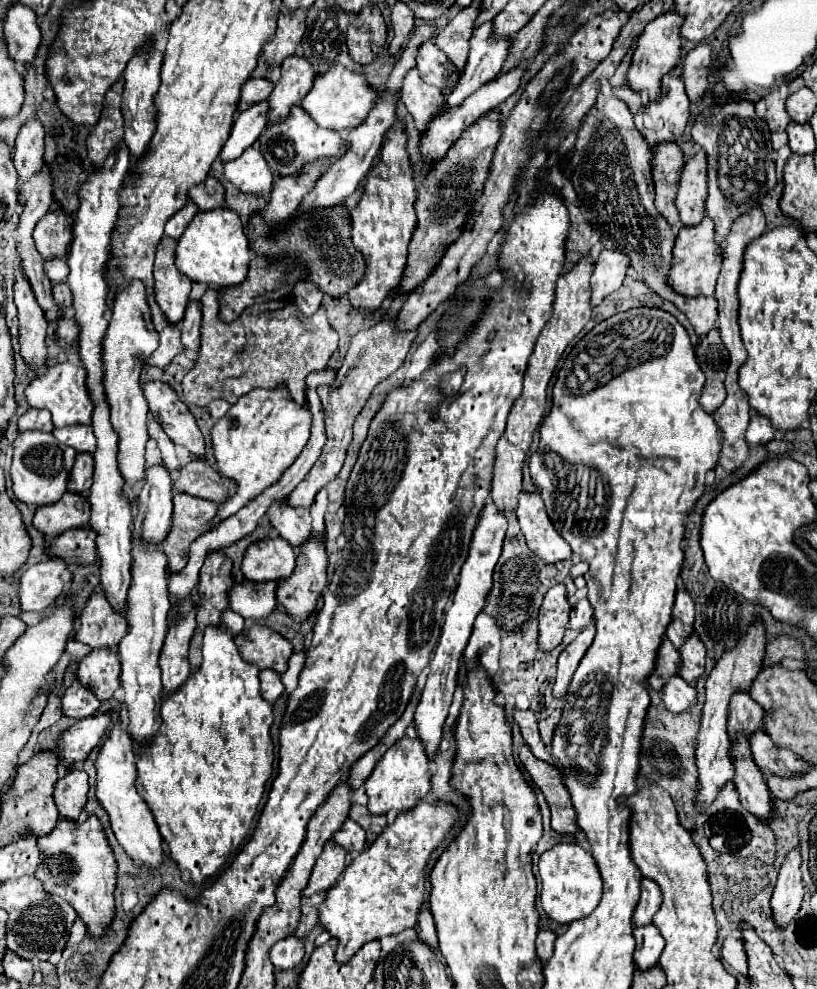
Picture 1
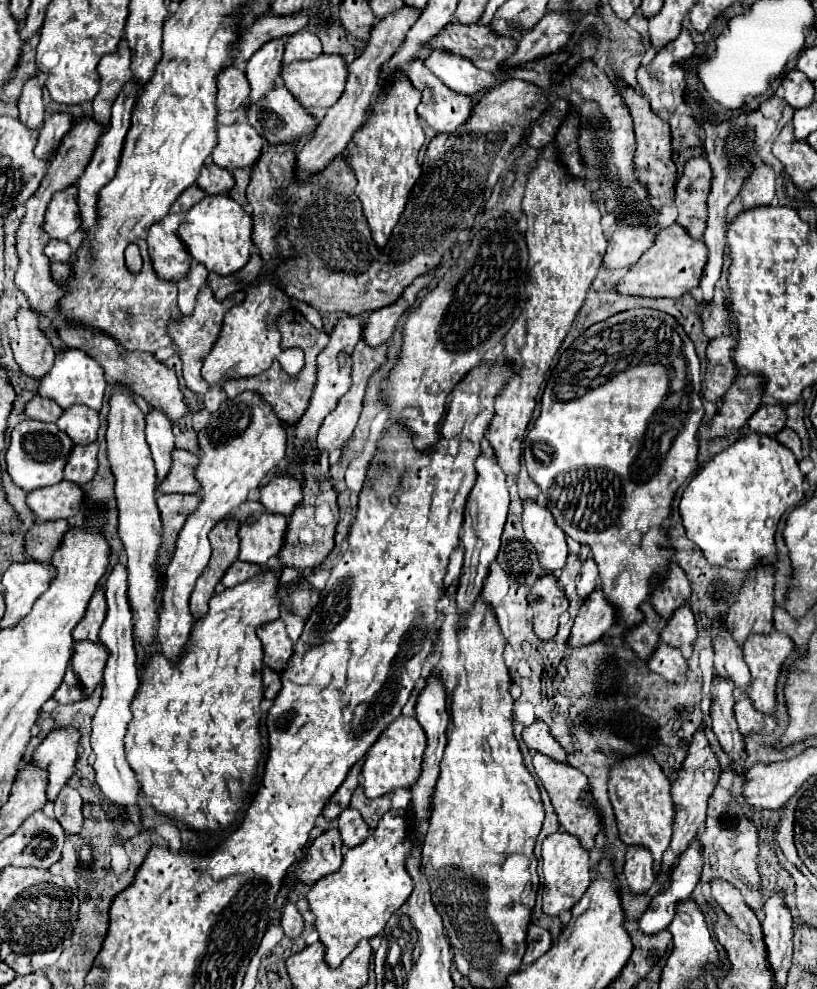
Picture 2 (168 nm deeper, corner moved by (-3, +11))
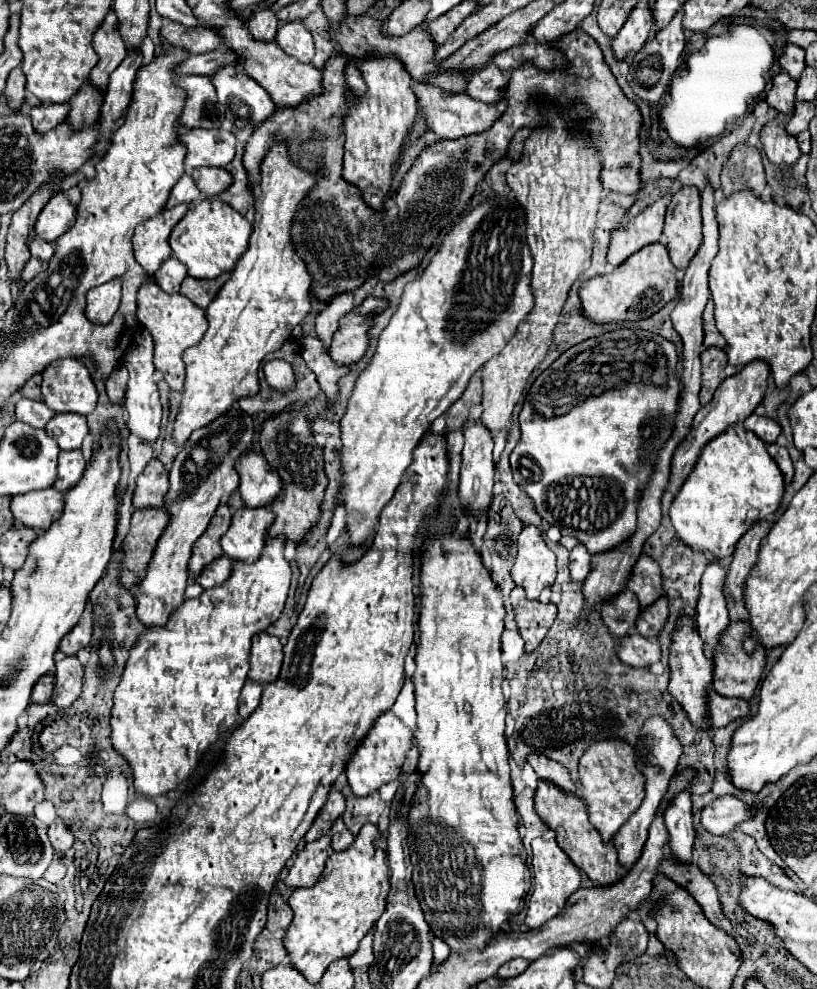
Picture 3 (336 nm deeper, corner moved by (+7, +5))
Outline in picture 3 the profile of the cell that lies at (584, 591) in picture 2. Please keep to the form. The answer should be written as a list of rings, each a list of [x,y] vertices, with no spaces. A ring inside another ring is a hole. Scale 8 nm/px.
[[[578,544],[570,550],[570,574],[574,580],[584,580],[590,572],[590,554],[584,544]]]

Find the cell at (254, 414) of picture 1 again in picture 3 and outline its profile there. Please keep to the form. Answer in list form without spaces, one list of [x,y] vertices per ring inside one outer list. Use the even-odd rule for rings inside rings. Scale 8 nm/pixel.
[[[234,406],[228,414],[222,414],[222,418],[216,418],[210,426],[196,430],[186,442],[186,446],[178,452],[170,468],[170,486],[164,494],[162,506],[162,510],[170,516],[170,522],[158,538],[146,576],[140,582],[140,590],[136,592],[136,616],[146,628],[164,626],[166,618],[170,616],[170,610],[184,602],[192,546],[210,524],[210,518],[214,516],[214,510],[220,500],[224,496],[230,496],[238,488],[234,460],[248,452],[252,436],[252,418]]]

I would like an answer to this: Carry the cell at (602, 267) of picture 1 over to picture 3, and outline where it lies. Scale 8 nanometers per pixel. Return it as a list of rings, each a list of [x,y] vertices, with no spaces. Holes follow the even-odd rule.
[[[660,198],[654,204],[650,204],[646,210],[642,210],[638,218],[632,220],[628,226],[616,228],[610,240],[608,264],[616,268],[620,262],[624,262],[640,248],[658,242],[664,226],[664,214],[666,214],[666,200]]]

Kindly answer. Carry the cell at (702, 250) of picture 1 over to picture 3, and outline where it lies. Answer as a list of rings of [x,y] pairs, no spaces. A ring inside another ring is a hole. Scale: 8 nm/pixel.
[[[660,242],[644,246],[610,274],[602,274],[580,284],[578,296],[582,304],[582,316],[594,324],[644,320],[664,308],[678,294],[678,280],[674,272],[676,268],[672,266],[666,248]]]

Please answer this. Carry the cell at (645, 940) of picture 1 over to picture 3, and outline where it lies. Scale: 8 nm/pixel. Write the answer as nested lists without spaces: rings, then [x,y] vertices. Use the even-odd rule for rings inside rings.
[[[690,792],[676,794],[664,810],[664,824],[668,830],[668,846],[674,858],[682,862],[692,862],[692,842],[694,842],[694,828],[692,828],[692,802]]]

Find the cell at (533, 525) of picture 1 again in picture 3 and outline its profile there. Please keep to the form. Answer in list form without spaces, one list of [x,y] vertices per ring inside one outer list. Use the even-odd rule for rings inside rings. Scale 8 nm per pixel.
[[[524,526],[518,536],[518,556],[510,570],[516,586],[526,590],[526,598],[536,600],[540,592],[556,580],[554,552],[544,544],[542,532],[536,526]]]

